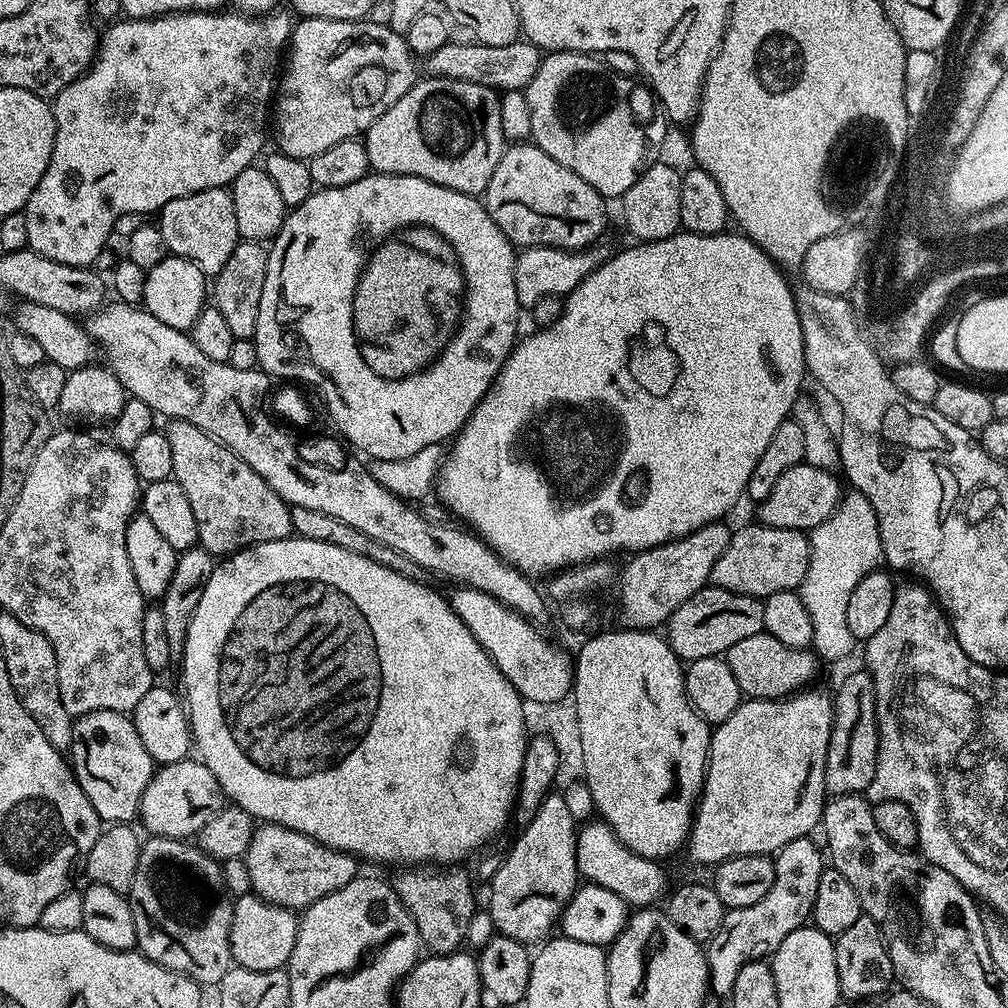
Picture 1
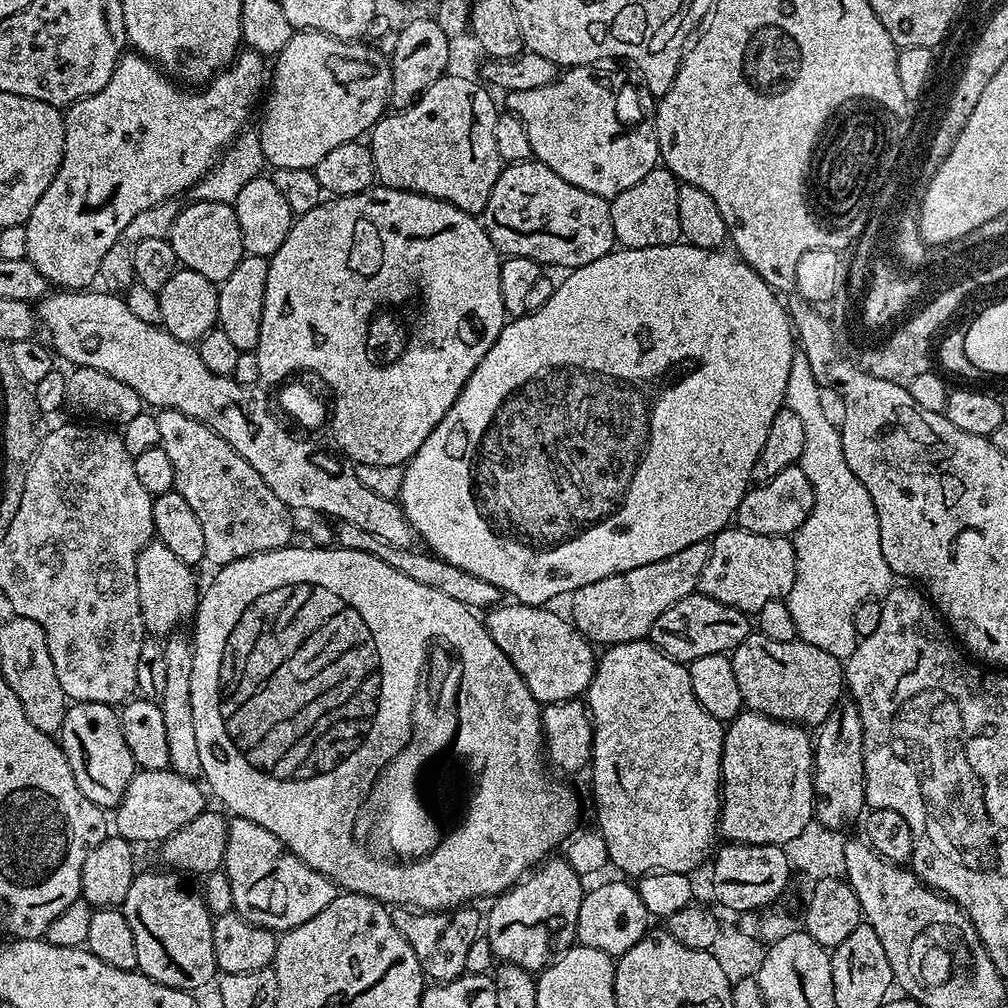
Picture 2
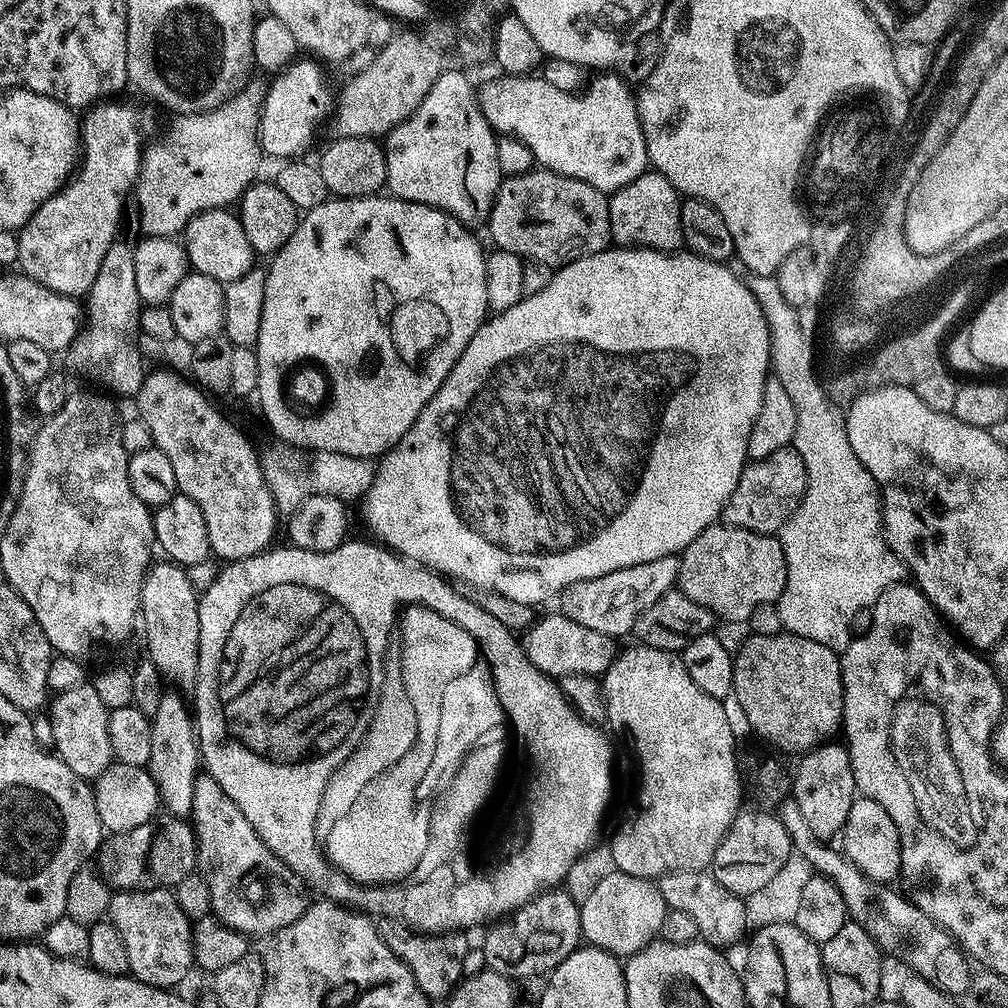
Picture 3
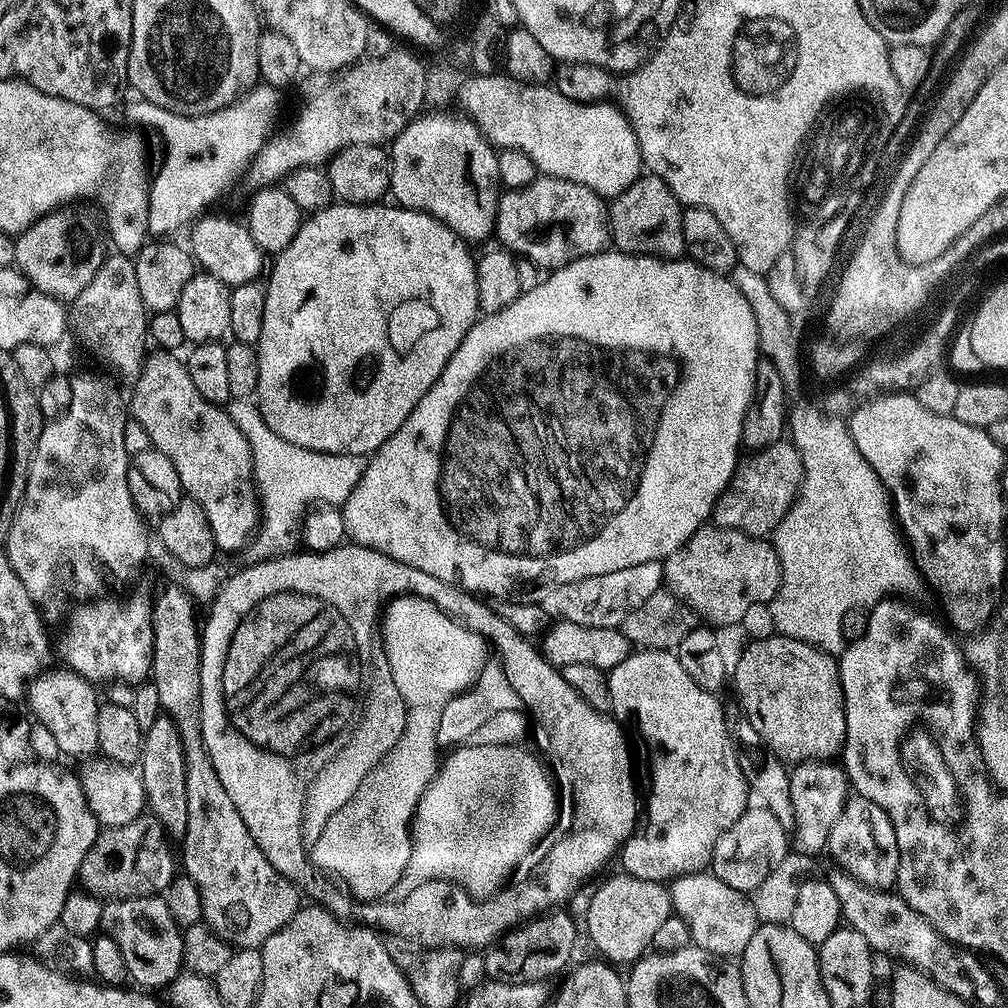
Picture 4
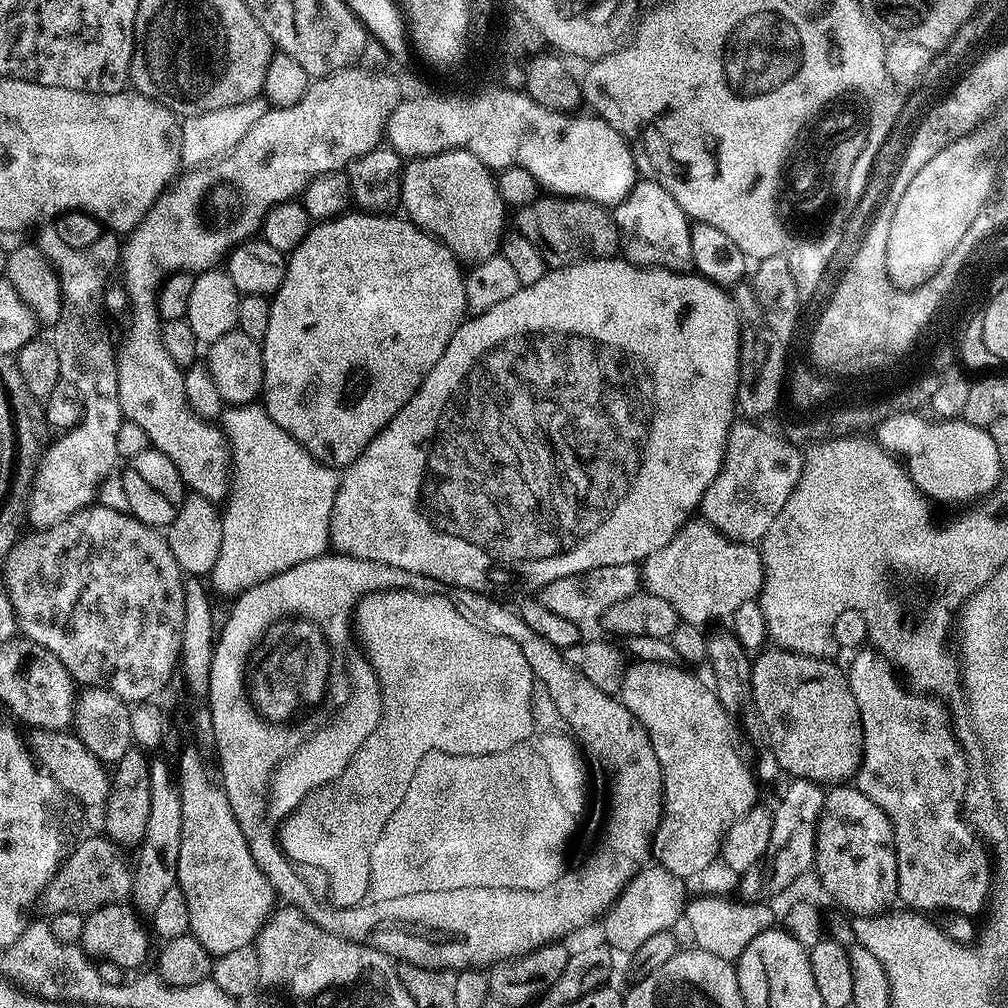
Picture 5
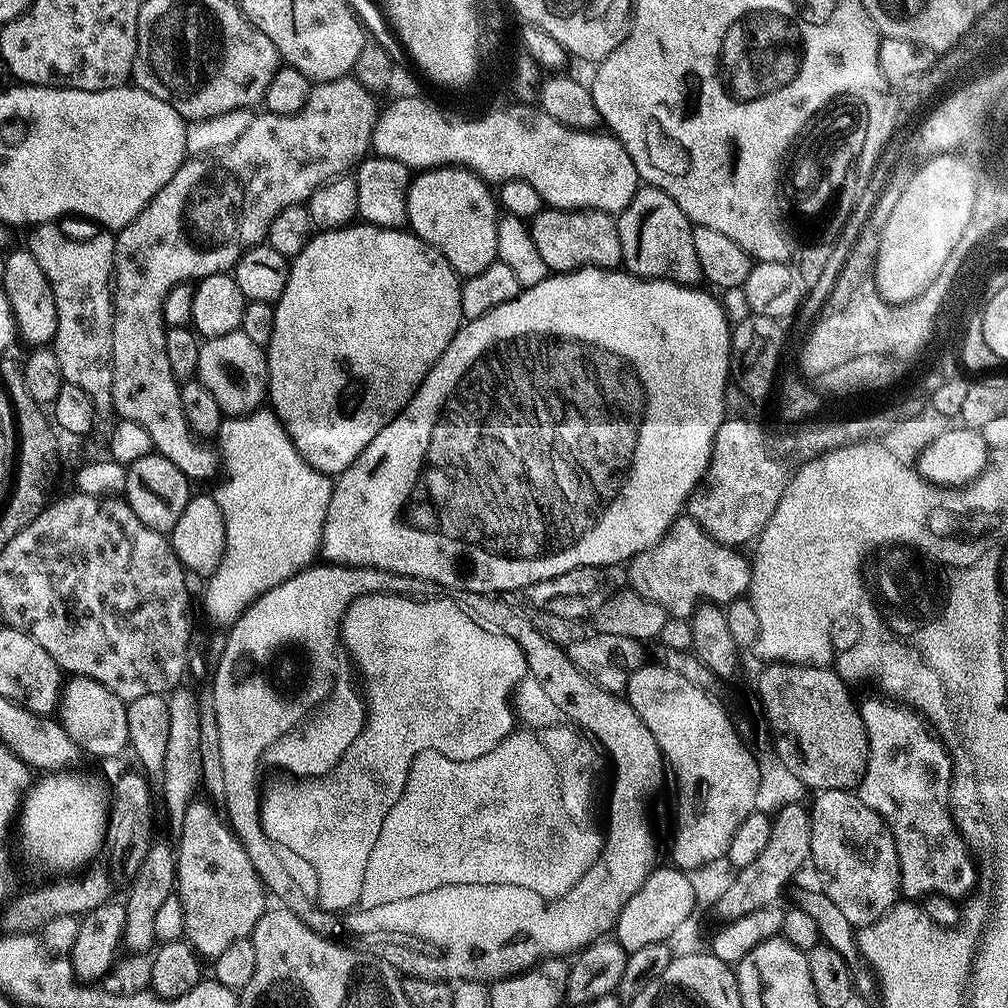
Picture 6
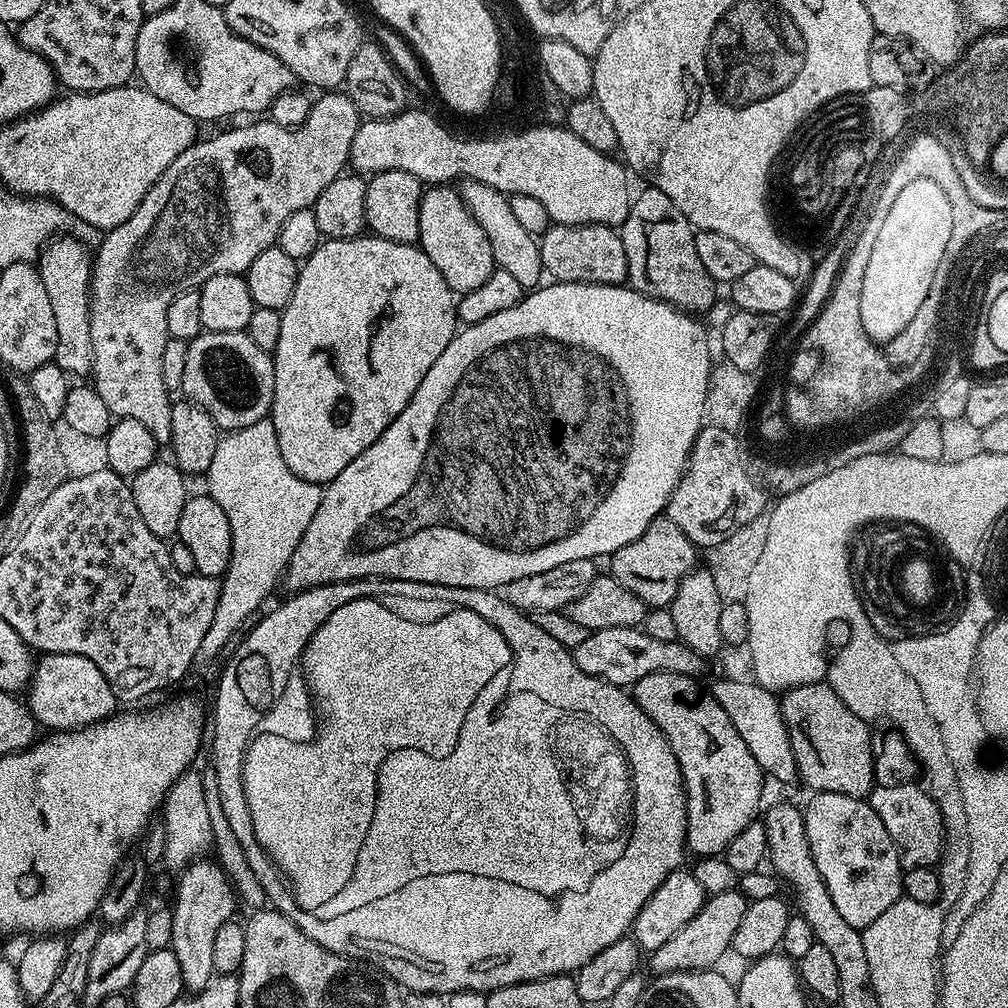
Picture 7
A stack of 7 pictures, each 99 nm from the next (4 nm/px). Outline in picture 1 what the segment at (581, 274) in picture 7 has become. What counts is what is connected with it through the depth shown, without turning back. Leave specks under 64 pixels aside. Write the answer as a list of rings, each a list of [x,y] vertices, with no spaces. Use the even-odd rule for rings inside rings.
[[[512,142],[505,147],[498,166],[494,166],[494,174],[490,174],[490,182],[482,194],[485,210],[494,218],[498,230],[506,234],[513,245],[526,248],[563,248],[579,250],[590,248],[604,232],[608,224],[608,212],[604,209],[605,197],[590,186],[590,182],[582,182],[574,170],[566,170],[562,162],[554,162],[546,150],[542,150],[535,142]]]

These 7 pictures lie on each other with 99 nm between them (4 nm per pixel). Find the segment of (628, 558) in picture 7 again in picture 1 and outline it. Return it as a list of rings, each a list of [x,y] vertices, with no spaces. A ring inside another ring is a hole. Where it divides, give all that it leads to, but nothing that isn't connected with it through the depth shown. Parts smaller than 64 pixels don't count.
[[[759,522],[748,524],[731,533],[729,545],[722,550],[721,556],[714,564],[711,583],[722,590],[730,590],[739,596],[755,596],[763,598],[775,592],[791,592],[799,589],[802,578],[806,578],[806,570],[810,562],[812,549],[809,537],[798,530],[789,528],[771,528]]]

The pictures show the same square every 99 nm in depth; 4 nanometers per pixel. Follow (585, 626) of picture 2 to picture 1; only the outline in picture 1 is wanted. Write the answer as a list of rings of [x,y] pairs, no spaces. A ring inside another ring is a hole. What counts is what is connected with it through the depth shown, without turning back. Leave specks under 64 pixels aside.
[[[716,521],[700,527],[691,532],[690,535],[681,539],[668,541],[657,547],[650,548],[646,552],[635,553],[632,560],[618,576],[618,593],[620,592],[620,616],[625,620],[627,627],[632,630],[652,630],[657,626],[663,625],[668,617],[672,615],[674,609],[688,601],[700,588],[705,587],[711,579],[714,564],[722,554],[722,550],[729,545],[731,529],[725,527],[726,524]]]

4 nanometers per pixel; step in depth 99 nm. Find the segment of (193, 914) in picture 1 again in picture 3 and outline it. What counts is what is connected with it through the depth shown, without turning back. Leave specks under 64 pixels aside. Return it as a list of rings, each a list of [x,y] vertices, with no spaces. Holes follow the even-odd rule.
[[[167,888],[145,892],[116,890],[108,907],[107,923],[116,927],[130,957],[129,973],[143,984],[155,988],[179,989],[179,984],[194,972],[196,958],[192,945],[193,921],[178,906],[175,895]]]

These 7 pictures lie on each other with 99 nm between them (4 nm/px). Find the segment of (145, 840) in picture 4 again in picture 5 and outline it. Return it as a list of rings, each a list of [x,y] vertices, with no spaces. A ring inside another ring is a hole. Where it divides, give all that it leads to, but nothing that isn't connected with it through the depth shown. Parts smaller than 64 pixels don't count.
[[[107,834],[92,836],[77,846],[76,852],[69,851],[65,855],[56,877],[48,884],[48,891],[43,897],[42,904],[49,908],[49,913],[79,912],[87,914],[98,910],[102,906],[110,906],[127,901],[132,894],[133,865],[124,857],[125,849]]]

